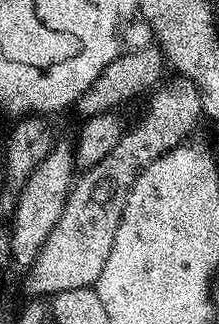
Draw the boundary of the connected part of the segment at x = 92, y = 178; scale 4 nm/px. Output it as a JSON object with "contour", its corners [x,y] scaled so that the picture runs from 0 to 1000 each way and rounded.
{"contour":[[[826,231],[790,235],[767,250],[671,302],[667,343],[612,386],[603,380],[580,395],[507,475],[388,525],[324,574],[274,676],[224,716],[169,799],[114,840],[123,849],[100,892],[128,910],[123,920],[201,917],[210,904],[251,910],[443,877],[603,565],[676,503],[836,444],[877,417],[868,410],[904,373],[918,377],[922,296],[895,262]]]}

